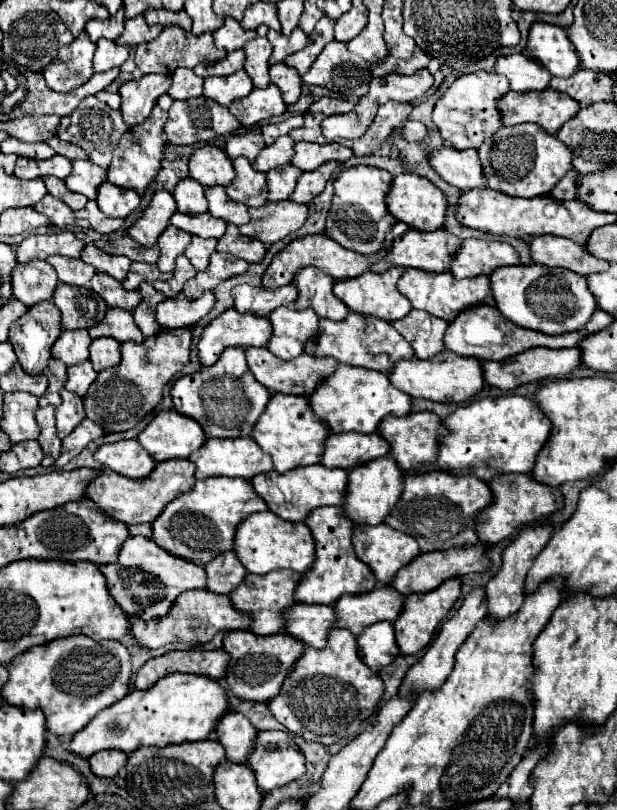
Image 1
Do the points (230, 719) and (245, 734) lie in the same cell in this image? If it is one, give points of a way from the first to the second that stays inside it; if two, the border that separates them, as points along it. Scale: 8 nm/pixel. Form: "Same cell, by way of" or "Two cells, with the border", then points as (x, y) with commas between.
Same cell, by way of (232, 734)

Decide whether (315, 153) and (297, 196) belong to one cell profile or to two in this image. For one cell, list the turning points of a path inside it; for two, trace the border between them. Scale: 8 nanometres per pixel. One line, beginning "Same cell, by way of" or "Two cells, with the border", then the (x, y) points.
Two cells, with the border (302, 171), (317, 170), (317, 168), (320, 168), (323, 164), (332, 161), (341, 164)

